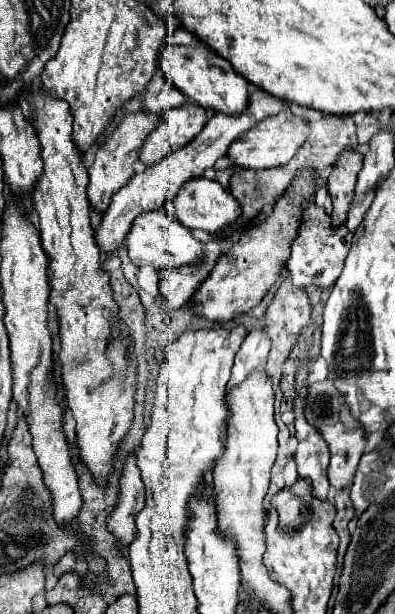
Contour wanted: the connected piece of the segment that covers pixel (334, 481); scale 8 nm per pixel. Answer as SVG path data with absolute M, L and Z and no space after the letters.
M325 379L321 383L309 385L307 397L305 397L305 419L313 427L317 427L317 431L321 433L321 437L329 445L331 461L329 461L329 467L327 467L327 475L329 475L331 487L343 489L343 487L351 485L351 481L355 477L355 471L357 471L357 465L359 465L359 459L365 453L367 437L365 437L365 431L361 429L361 425L357 425L357 421L353 421L351 409L345 405L345 399L341 397L341 393L333 385L333 381Z

